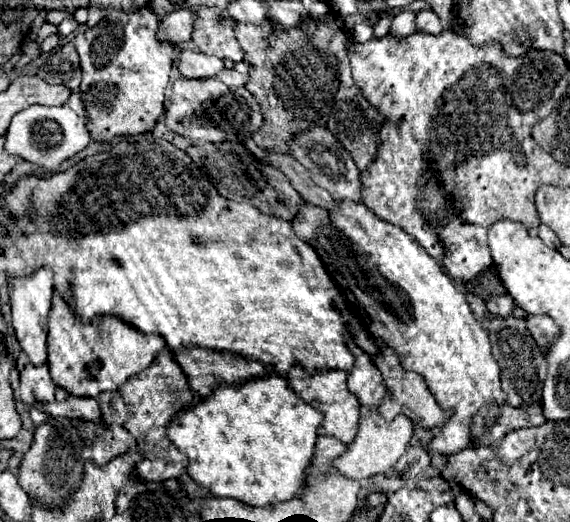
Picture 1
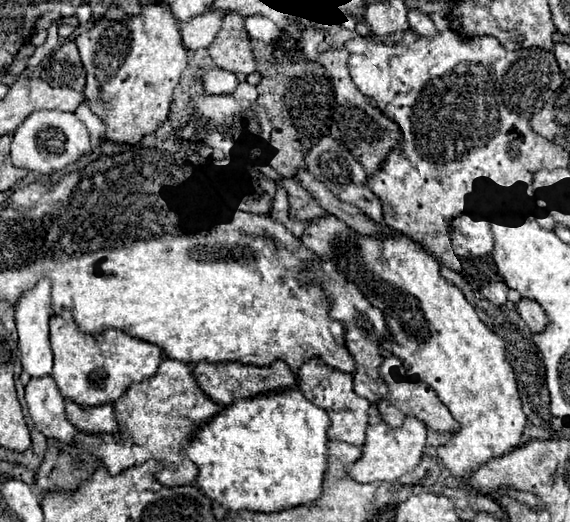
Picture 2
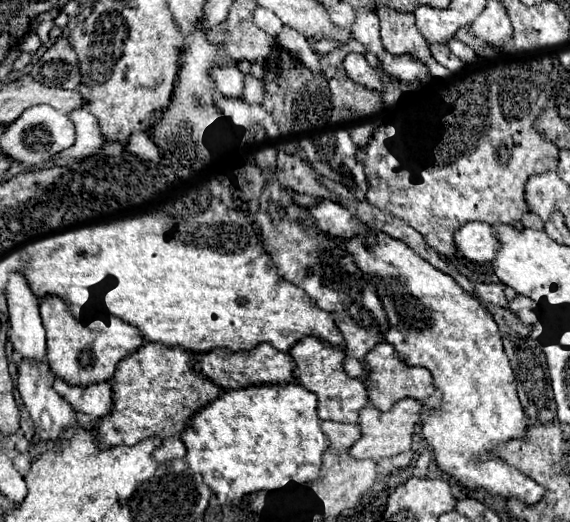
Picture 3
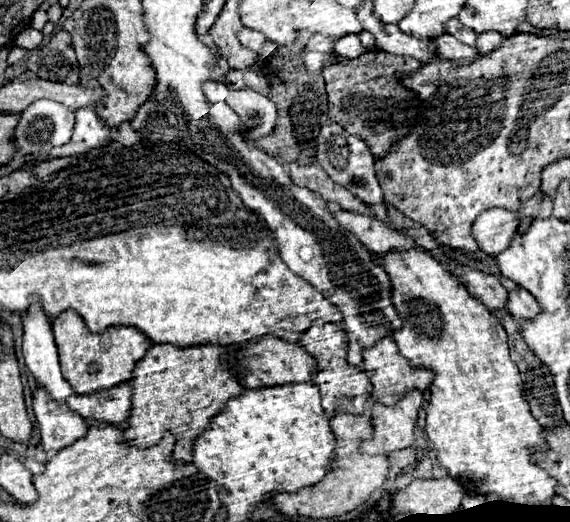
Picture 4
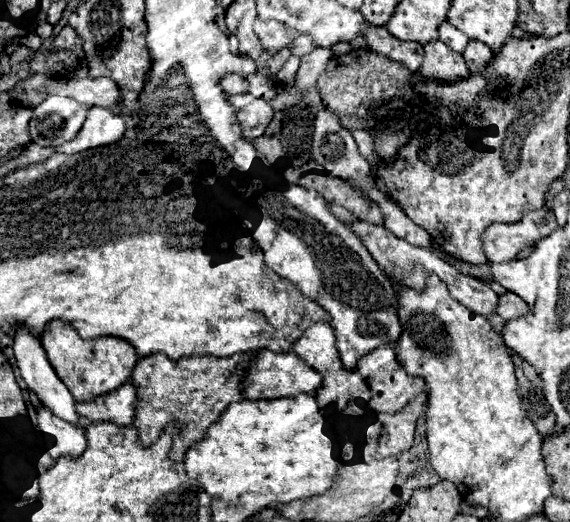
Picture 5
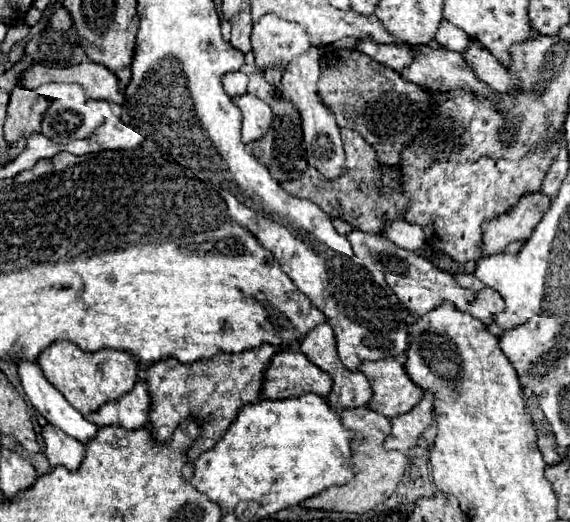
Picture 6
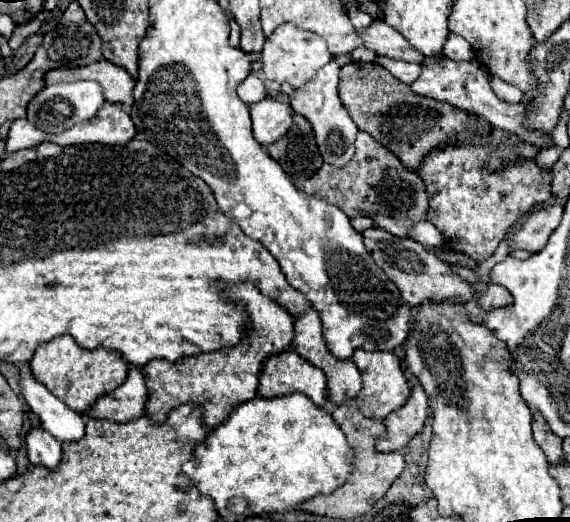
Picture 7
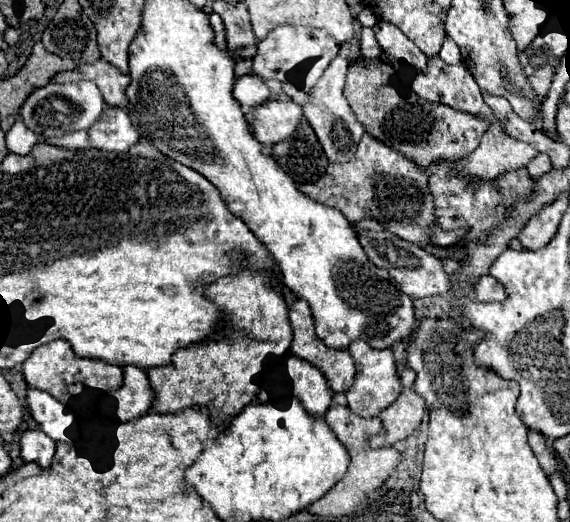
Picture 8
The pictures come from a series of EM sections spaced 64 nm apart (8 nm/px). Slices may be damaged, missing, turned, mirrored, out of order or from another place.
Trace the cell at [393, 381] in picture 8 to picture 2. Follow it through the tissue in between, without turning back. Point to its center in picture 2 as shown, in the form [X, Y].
[406, 400]

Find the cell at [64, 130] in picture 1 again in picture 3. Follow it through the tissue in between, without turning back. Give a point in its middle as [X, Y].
[37, 135]

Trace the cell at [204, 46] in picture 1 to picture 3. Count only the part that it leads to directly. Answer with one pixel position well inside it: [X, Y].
[243, 38]

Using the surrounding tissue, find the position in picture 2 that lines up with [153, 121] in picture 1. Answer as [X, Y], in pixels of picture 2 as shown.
[160, 134]

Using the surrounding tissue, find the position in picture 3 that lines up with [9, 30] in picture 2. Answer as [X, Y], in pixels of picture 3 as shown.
[0, 33]

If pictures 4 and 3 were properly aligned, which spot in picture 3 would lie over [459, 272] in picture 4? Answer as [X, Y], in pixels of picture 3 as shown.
[452, 276]

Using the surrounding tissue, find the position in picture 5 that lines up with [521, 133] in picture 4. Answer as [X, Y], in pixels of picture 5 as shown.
[515, 149]

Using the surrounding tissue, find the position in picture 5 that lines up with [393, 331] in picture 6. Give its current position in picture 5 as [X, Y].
[389, 316]

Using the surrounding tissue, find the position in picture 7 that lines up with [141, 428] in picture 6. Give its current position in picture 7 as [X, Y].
[130, 422]

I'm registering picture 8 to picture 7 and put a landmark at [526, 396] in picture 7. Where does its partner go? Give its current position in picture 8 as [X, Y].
[523, 395]

